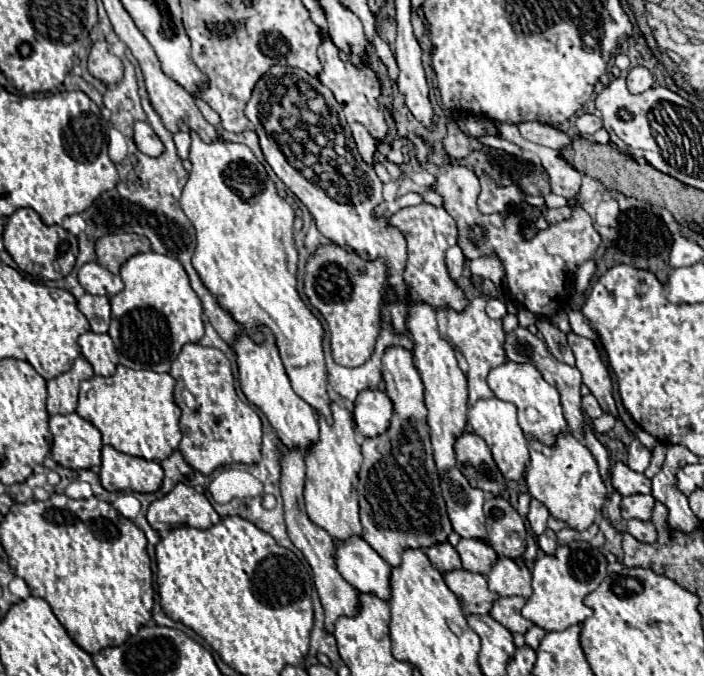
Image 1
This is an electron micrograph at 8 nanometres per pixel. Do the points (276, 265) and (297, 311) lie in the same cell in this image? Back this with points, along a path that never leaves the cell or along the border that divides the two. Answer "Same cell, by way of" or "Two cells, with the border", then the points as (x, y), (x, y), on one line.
Same cell, by way of (290, 296)

